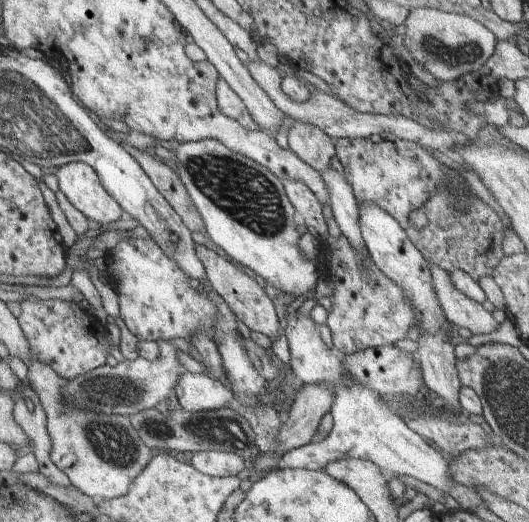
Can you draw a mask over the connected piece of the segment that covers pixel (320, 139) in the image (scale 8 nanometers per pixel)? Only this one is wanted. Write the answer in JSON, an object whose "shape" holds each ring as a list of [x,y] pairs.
{"shape":[[[295,120],[289,129],[288,145],[303,163],[318,172],[329,169],[337,158],[337,144],[330,134],[303,121]]]}

